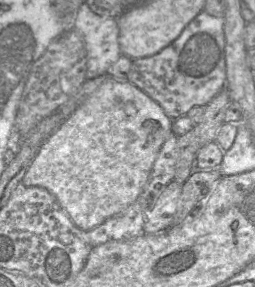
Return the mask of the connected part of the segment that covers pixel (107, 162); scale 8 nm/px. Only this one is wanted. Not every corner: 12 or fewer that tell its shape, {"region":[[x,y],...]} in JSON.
{"region":[[107,77],[21,183],[91,230],[139,197],[173,135]]}

